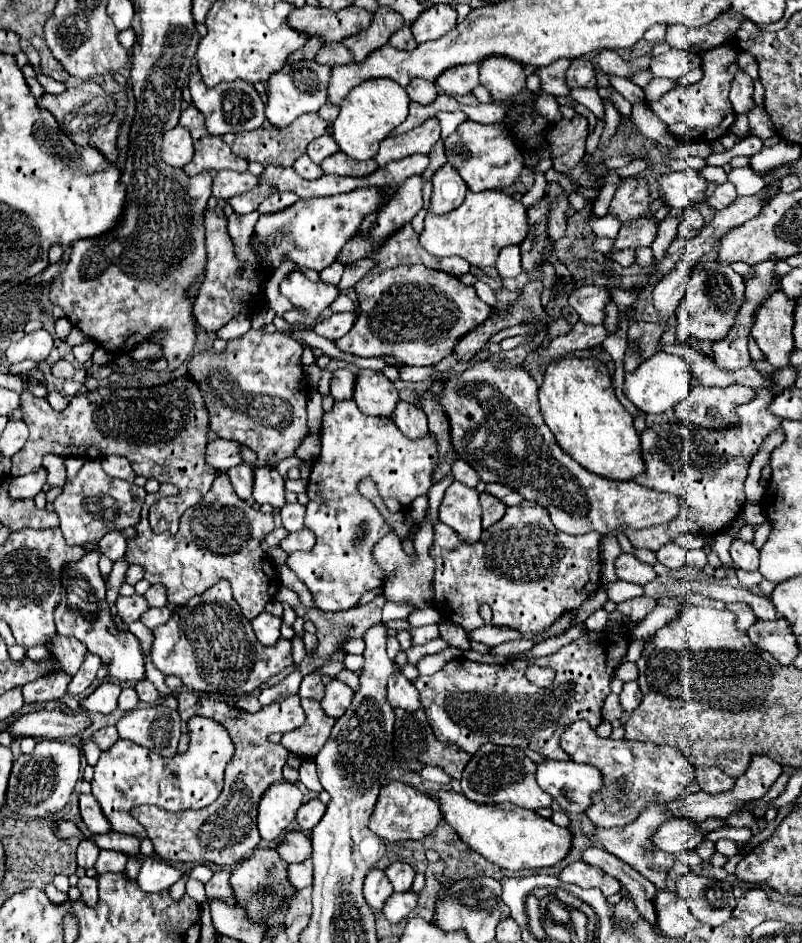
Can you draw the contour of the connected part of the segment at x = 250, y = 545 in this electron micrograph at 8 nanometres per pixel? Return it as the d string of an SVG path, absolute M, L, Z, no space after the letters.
M216 472L216 480L202 500L188 508L180 518L180 528L174 538L160 538L146 524L148 508L164 496L174 496L178 490L174 484L160 484L160 490L146 496L142 518L134 526L136 536L126 542L126 562L144 568L144 578L150 584L162 584L168 592L168 602L184 606L190 598L204 594L218 580L232 584L234 600L242 608L242 614L252 620L264 612L266 602L274 600L280 588L280 574L270 564L268 554L262 550L262 540L274 528L272 514L254 510L248 502L238 498L230 486L226 472Z

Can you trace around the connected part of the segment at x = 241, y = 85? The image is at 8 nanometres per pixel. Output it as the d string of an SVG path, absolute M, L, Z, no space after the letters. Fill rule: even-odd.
M194 72L190 74L188 80L190 94L192 94L192 104L204 114L206 118L206 130L214 136L222 136L226 132L242 132L242 130L256 130L264 122L264 102L260 100L260 94L256 92L254 84L246 80L232 80L232 82L222 82L214 88L208 88L200 74Z

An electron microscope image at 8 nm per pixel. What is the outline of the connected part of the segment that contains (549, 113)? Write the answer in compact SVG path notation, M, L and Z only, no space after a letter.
M540 94L540 98L538 98L536 104L534 104L534 110L536 110L542 118L546 118L548 122L558 122L558 120L562 118L560 108L558 108L558 104L556 104L556 98L554 98L552 94Z

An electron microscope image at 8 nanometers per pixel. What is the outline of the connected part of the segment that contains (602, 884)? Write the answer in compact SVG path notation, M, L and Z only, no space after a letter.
M574 862L572 866L564 868L558 876L562 882L570 882L582 888L600 888L602 894L612 896L616 892L620 892L620 882L616 878L610 878L608 874L602 874L602 870L598 870L596 866L590 866L586 862Z

